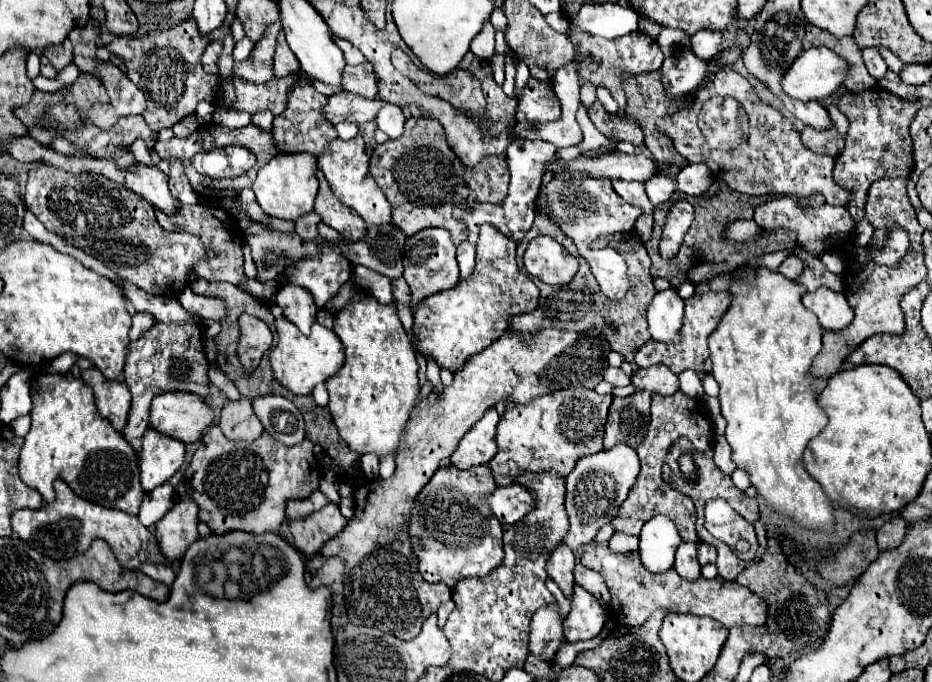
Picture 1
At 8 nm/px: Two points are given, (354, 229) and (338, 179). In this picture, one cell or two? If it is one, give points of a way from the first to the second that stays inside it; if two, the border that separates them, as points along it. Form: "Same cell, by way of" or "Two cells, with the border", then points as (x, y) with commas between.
Two cells, with the border (318, 169), (324, 172), (325, 178), (327, 178), (336, 199), (339, 199), (340, 203), (346, 204), (349, 208), (355, 210), (368, 227)

